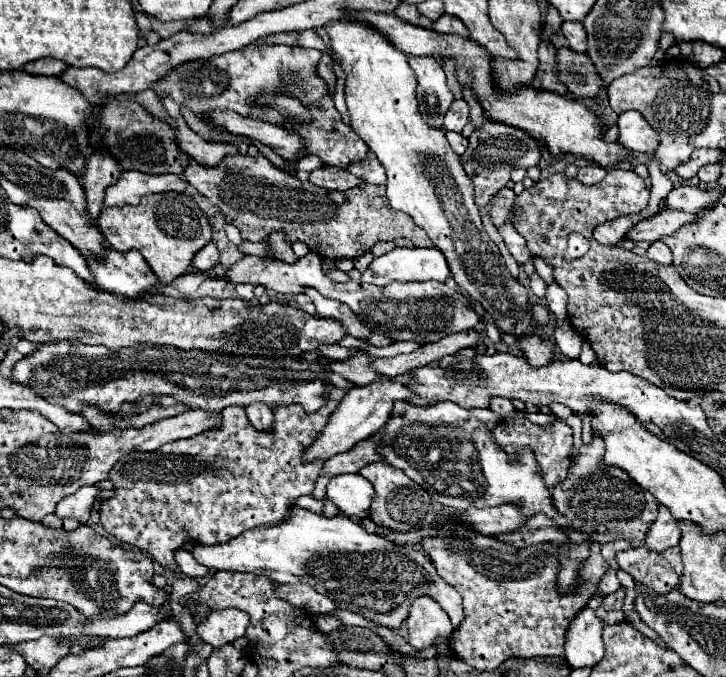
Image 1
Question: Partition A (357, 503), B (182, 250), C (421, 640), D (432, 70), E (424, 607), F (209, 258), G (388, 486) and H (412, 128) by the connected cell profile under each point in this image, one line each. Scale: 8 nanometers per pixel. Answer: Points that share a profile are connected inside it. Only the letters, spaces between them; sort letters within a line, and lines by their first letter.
A
B
C E
D
F
G
H

